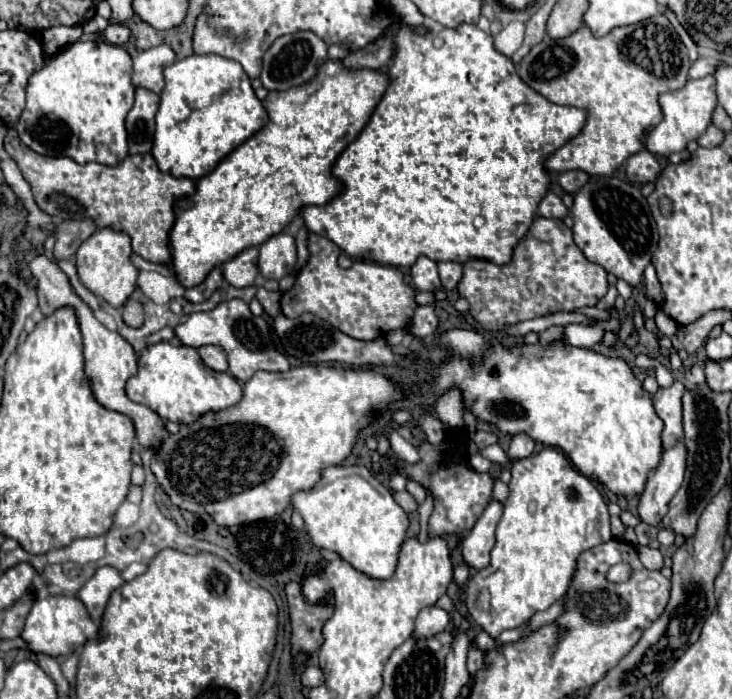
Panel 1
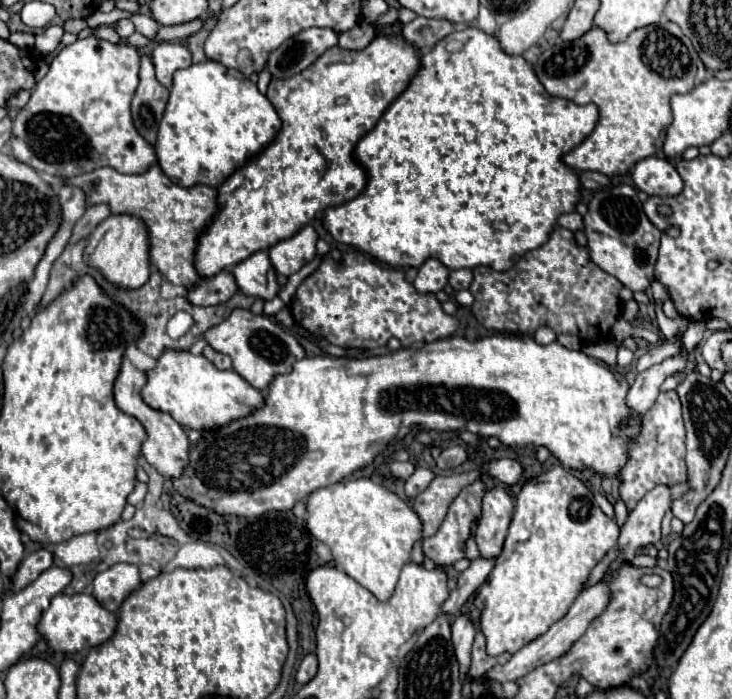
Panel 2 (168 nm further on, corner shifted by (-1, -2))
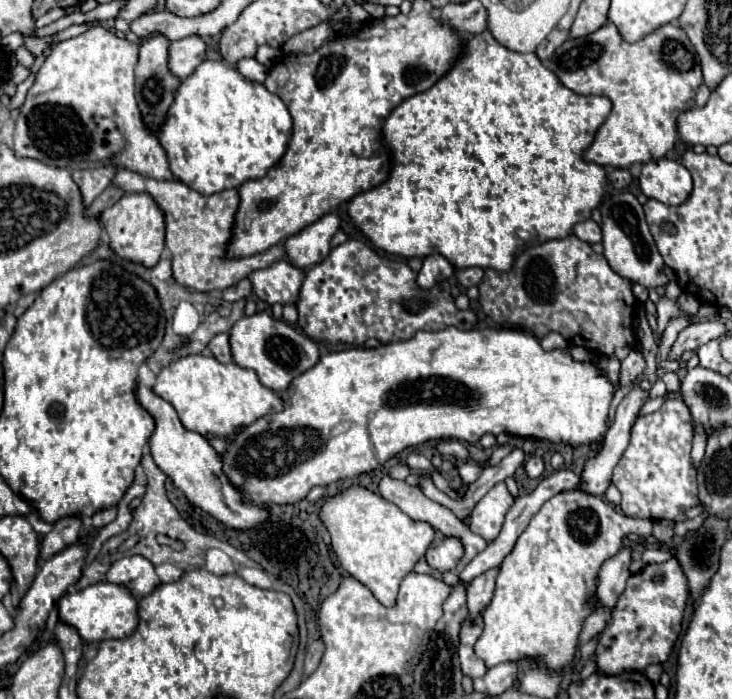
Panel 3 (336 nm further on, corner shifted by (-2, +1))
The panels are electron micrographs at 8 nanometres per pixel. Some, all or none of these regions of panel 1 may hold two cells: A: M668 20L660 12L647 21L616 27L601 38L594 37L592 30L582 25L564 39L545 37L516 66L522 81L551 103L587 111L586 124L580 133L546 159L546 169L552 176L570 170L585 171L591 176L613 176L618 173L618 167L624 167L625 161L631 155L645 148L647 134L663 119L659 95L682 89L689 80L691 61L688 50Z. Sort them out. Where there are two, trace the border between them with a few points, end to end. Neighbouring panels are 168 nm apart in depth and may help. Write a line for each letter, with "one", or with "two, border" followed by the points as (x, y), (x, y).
A: one

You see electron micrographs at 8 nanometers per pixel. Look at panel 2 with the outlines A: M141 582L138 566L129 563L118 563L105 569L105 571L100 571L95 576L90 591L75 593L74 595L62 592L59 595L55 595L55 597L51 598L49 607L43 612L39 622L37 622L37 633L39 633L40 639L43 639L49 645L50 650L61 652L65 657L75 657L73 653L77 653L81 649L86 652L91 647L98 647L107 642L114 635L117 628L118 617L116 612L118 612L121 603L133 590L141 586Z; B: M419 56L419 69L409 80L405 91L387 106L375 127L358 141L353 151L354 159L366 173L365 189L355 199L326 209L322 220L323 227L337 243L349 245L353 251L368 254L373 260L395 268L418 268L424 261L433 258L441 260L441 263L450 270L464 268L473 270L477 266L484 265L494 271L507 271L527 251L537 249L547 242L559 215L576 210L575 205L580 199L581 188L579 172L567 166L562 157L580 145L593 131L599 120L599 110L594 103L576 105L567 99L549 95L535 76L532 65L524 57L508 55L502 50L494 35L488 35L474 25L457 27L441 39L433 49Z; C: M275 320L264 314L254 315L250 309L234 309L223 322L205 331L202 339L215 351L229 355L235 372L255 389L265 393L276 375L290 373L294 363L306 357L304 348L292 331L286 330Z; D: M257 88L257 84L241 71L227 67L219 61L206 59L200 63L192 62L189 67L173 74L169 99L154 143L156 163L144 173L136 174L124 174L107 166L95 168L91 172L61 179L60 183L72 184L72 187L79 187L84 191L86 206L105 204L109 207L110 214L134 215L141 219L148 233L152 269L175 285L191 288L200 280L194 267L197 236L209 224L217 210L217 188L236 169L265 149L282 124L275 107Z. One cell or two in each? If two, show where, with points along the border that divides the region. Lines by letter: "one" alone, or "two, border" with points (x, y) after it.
A: two, border (90, 590), (92, 596), (103, 607), (115, 614)
B: one
C: one
D: two, border (157, 161), (158, 166), (163, 172), (181, 186), (209, 184), (216, 188)

